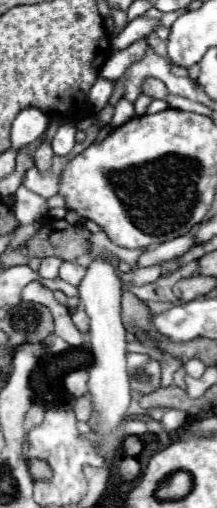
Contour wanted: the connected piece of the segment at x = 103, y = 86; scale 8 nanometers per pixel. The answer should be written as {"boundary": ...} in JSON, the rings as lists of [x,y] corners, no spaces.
{"boundary":[[[96,79],[96,83],[92,85],[92,89],[88,93],[88,99],[90,99],[90,105],[92,105],[94,113],[100,113],[104,109],[104,105],[108,103],[108,99],[112,95],[112,89],[114,89],[114,81]]]}

